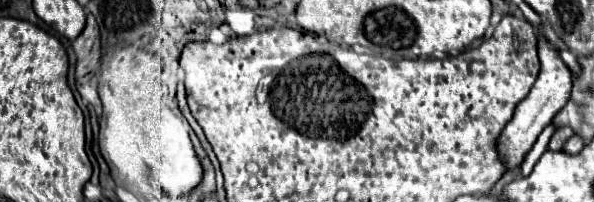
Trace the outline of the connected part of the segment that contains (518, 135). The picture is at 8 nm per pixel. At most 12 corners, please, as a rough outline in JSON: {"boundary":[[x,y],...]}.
{"boundary":[[538,27],[542,68],[496,140],[506,172],[522,166],[566,106],[572,72]]}

